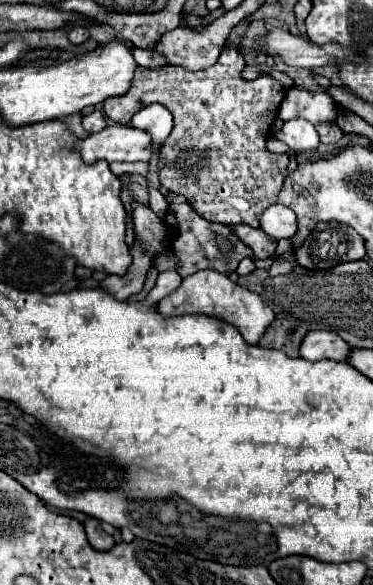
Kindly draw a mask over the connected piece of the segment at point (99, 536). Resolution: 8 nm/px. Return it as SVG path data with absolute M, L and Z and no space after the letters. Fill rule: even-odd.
M88 518L88 520L84 522L84 530L86 530L88 542L90 542L94 548L106 552L108 548L114 546L114 538L102 530L100 520L96 520L96 518Z

